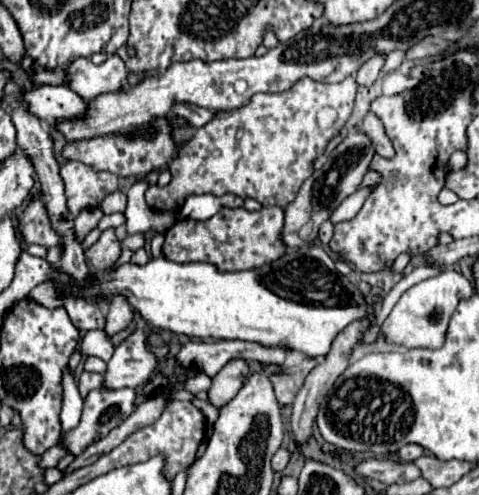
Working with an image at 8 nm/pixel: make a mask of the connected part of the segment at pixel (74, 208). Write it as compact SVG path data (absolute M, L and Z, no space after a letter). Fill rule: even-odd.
M68 161L60 167L60 175L66 187L68 213L76 217L86 207L98 207L102 199L118 189L120 177L108 171L92 171L92 167L80 161Z

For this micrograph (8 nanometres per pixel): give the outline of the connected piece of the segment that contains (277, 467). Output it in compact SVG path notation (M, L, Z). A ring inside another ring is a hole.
M280 447L280 449L274 453L274 457L272 457L272 469L274 469L274 471L282 471L282 469L288 465L288 459L290 459L290 453Z

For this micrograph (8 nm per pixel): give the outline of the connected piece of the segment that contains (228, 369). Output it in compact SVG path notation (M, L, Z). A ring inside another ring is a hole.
M242 359L226 363L222 371L212 379L212 387L208 389L208 403L212 403L216 409L222 409L236 395L246 377L248 365Z

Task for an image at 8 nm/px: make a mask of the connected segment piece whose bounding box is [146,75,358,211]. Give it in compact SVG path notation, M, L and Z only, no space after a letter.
M354 75L346 77L344 81L340 81L340 83L336 83L336 85L312 81L310 77L302 77L302 79L298 79L288 91L282 91L282 93L256 93L256 95L250 99L250 103L246 103L244 107L238 107L238 109L232 109L232 111L216 111L216 113L214 113L214 119L212 119L210 123L206 123L204 127L200 127L200 129L194 133L194 137L186 143L188 147L182 147L182 149L180 149L180 155L178 155L178 157L174 159L174 163L170 165L170 173L172 173L170 185L164 187L164 189L160 189L160 187L148 189L148 191L146 191L146 203L148 203L150 207L154 207L156 211L178 211L178 209L182 207L184 199L190 197L190 195L200 195L200 193L226 195L226 193L234 193L234 195L238 195L238 197L242 197L242 199L246 199L246 197L256 199L262 207L274 207L274 205L278 205L280 209L286 209L286 207L296 199L296 195L298 195L302 183L314 173L314 167L312 167L314 159L324 153L328 141L340 133L340 129L344 127L346 119L350 117L352 107L354 107L356 89L358 89L358 83L356 83L356 77L354 77Z

